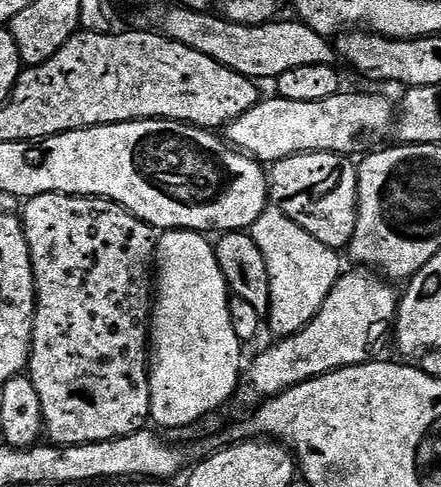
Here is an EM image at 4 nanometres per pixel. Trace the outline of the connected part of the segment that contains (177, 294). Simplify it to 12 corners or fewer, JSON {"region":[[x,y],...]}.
{"region":[[204,234],[158,240],[153,421],[188,428],[240,384]]}

